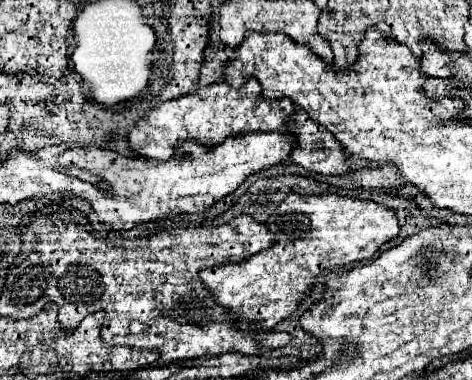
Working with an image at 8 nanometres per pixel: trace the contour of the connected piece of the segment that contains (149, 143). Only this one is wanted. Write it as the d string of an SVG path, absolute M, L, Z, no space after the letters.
M249 78L241 88L233 88L231 84L219 82L197 88L189 94L167 100L155 106L153 110L147 110L145 116L129 130L127 144L139 156L171 158L171 150L175 148L175 142L183 142L183 140L197 140L201 144L217 146L231 134L259 132L259 130L287 132L283 122L293 112L295 112L295 104L289 98L267 102L261 96L261 86L255 78Z

